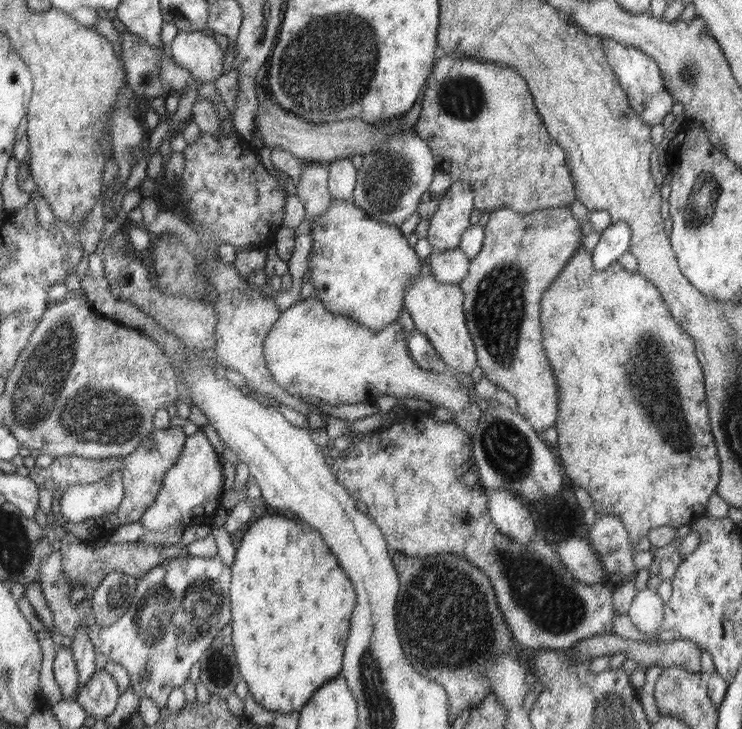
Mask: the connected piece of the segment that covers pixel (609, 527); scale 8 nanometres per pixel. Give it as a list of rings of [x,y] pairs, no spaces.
[[[597,514],[589,532],[589,544],[602,558],[601,564],[608,574],[635,576],[638,570],[633,564],[631,538],[620,517]]]

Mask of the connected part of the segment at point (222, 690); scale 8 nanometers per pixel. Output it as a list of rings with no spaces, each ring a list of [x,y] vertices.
[[[228,624],[216,635],[216,646],[204,654],[199,675],[209,694],[221,699],[228,698],[234,692],[240,676],[238,656],[234,656],[230,634],[232,628]]]

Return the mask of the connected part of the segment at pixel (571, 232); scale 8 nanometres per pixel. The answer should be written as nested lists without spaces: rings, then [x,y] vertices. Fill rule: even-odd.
[[[570,207],[544,208],[530,214],[520,214],[512,208],[494,210],[484,228],[482,250],[471,260],[468,274],[459,284],[464,294],[463,308],[467,311],[468,331],[475,339],[480,368],[497,388],[503,388],[516,398],[519,414],[541,435],[548,428],[555,427],[559,410],[555,370],[552,370],[543,346],[540,300],[580,246],[583,246],[582,232]]]

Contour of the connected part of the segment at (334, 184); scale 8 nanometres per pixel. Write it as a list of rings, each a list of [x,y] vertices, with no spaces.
[[[350,158],[336,160],[328,165],[328,189],[332,199],[350,200],[358,182],[358,170]]]

